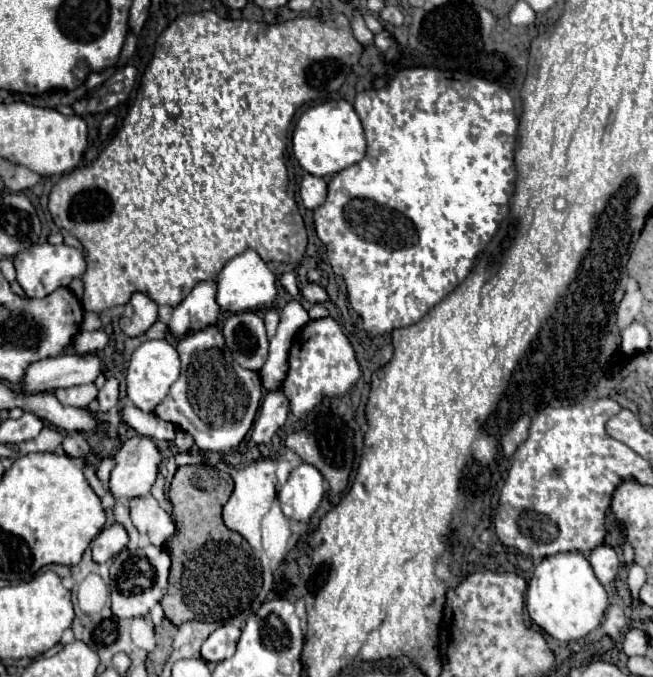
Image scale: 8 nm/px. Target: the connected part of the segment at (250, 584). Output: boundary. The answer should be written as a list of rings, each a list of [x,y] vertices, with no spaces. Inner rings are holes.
[[[181,466],[169,488],[177,534],[169,542],[173,564],[169,574],[169,590],[161,600],[161,606],[165,616],[175,626],[189,620],[225,622],[247,610],[263,584],[259,558],[253,554],[247,540],[229,530],[221,518],[221,508],[233,492],[233,478],[227,472],[221,472],[217,484],[217,470],[205,468],[211,466]]]

